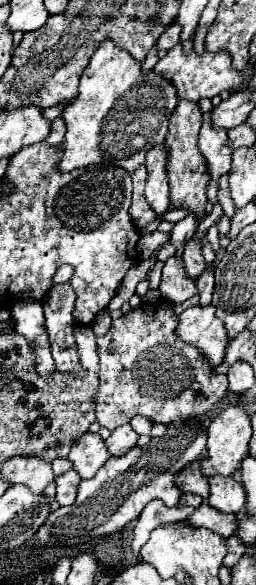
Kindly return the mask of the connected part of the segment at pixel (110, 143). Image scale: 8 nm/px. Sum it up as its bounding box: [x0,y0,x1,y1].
[60,39,178,173]

